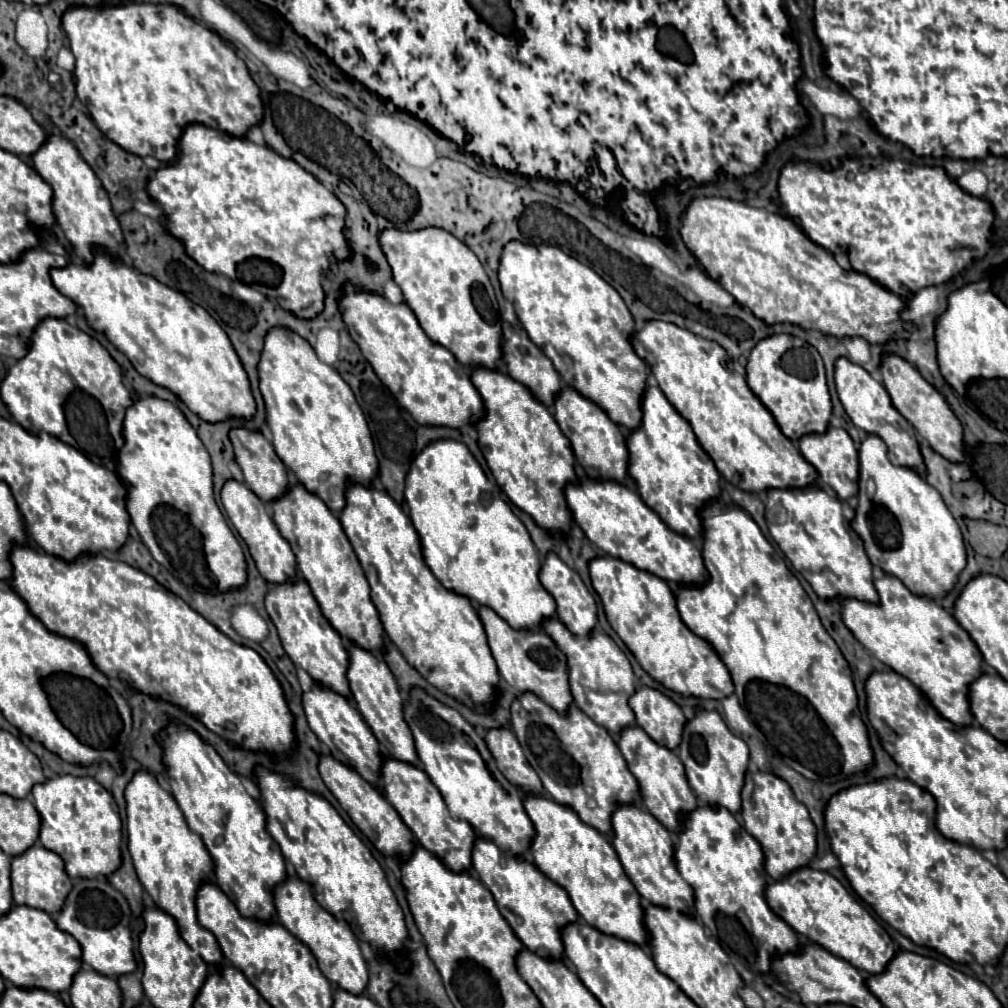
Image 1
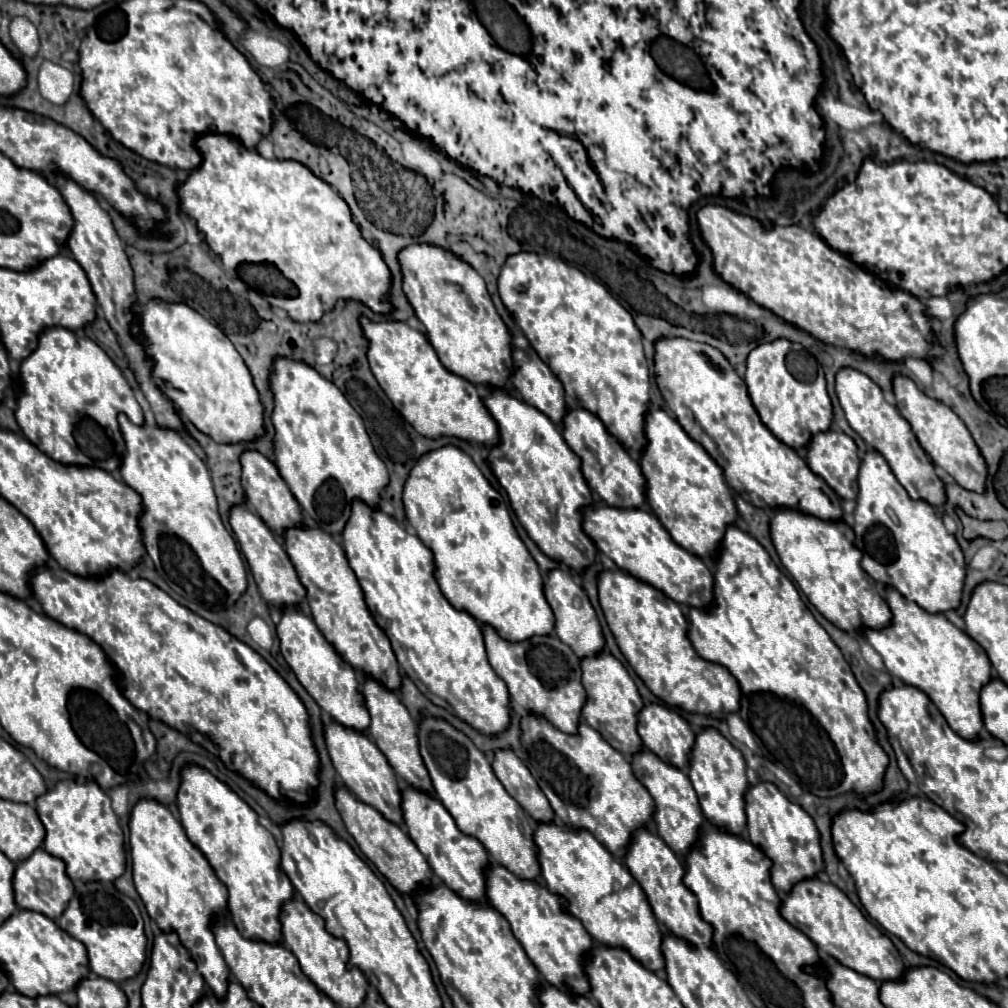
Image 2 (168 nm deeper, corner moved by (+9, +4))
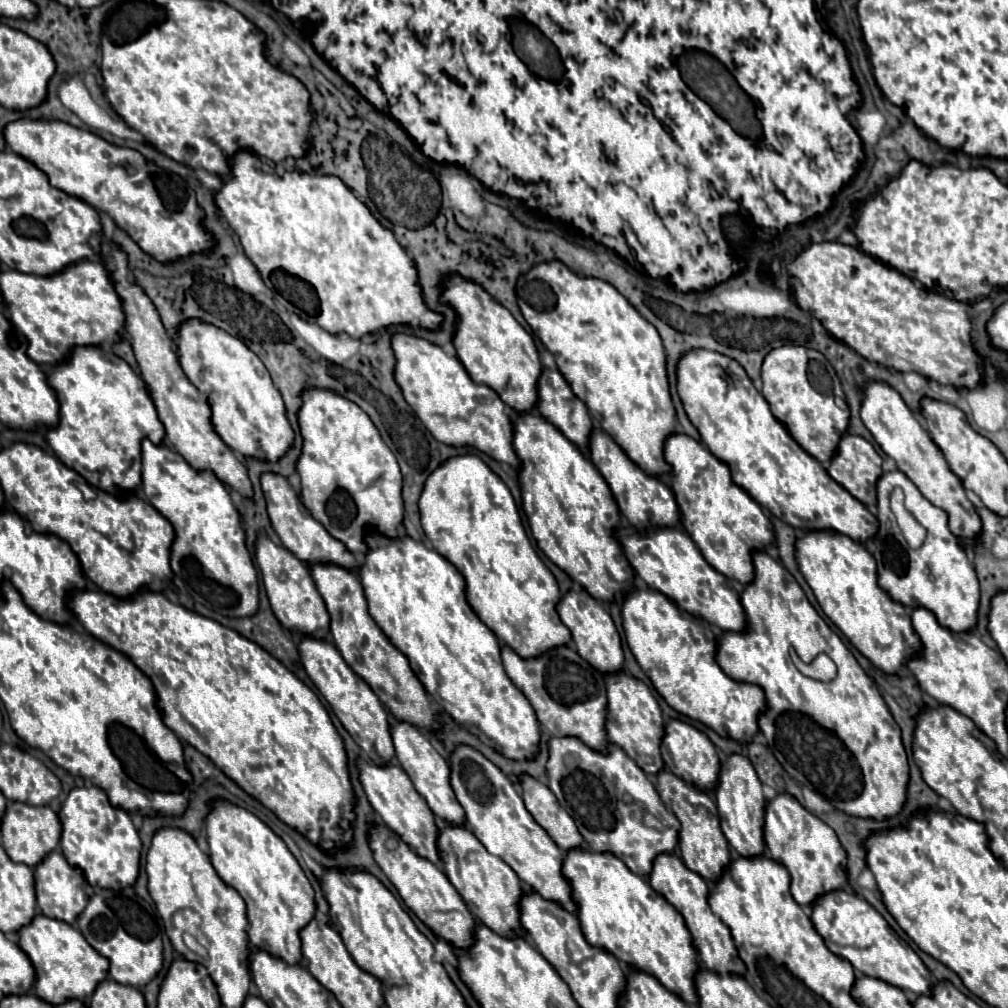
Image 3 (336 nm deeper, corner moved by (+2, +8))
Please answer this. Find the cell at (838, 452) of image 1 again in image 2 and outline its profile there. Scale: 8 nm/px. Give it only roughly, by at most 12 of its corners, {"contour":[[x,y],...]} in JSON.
{"contour":[[836,430],[816,434],[806,464],[840,496],[858,494],[858,448]]}

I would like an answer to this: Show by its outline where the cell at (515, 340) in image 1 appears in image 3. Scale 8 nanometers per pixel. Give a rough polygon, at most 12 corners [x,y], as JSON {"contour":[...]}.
{"contour":[[559,372],[539,378],[539,414],[585,454],[587,406]]}

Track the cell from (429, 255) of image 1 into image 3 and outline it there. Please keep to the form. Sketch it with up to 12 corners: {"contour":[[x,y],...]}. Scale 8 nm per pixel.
{"contour":[[445,278],[455,350],[515,412],[537,406],[531,334],[481,286]]}

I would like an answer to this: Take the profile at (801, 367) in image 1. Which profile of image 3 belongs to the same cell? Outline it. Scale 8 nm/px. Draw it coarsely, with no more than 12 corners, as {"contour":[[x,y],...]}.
{"contour":[[803,346],[771,350],[763,396],[819,462],[849,428],[849,410],[819,394]]}

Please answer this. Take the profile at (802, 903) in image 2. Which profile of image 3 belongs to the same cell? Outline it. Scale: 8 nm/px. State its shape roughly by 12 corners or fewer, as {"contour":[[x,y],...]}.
{"contour":[[833,890],[811,920],[869,978],[931,996],[923,960],[863,898]]}

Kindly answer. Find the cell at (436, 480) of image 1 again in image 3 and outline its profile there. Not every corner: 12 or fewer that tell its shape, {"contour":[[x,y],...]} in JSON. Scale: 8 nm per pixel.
{"contour":[[479,456],[419,512],[471,608],[521,658],[571,642],[557,580]]}

